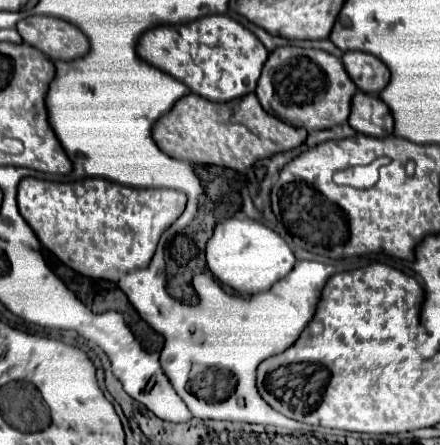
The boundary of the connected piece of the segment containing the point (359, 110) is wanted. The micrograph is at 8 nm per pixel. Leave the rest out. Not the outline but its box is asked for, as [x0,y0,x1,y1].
[349,91,393,137]

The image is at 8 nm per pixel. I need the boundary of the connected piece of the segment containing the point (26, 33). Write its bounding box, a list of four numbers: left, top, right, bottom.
[17,15,89,61]

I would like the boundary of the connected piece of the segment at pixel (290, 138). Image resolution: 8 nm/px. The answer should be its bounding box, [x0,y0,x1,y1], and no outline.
[153,93,307,171]

